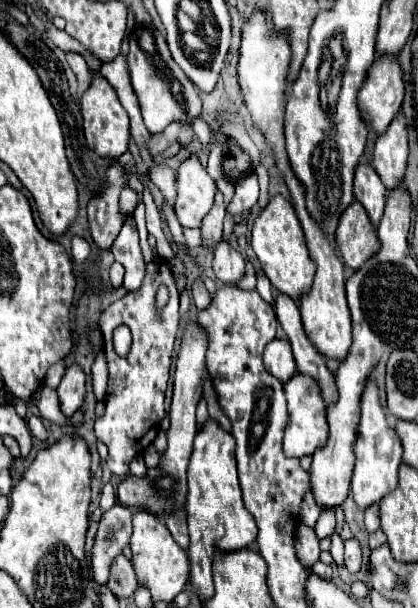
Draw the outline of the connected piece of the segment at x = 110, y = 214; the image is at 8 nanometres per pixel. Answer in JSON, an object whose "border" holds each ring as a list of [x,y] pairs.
{"border":[[[114,162],[108,168],[108,182],[102,196],[94,196],[88,204],[88,224],[90,224],[90,236],[94,244],[100,250],[110,250],[122,224],[124,216],[118,208],[118,196],[120,190],[128,184],[126,172],[118,162]]]}

